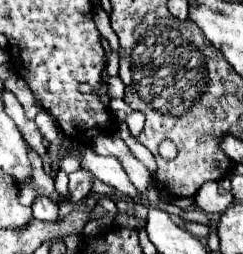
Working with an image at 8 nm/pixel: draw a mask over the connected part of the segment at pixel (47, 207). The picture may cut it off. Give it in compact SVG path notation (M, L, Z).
M38 197L32 203L32 211L34 211L34 219L38 219L38 221L56 221L58 219L58 205L52 203L48 197Z

